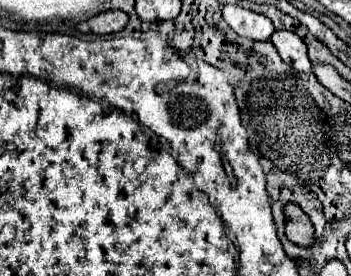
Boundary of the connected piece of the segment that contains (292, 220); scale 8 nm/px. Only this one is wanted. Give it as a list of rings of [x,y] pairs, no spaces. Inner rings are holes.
[[[287,204],[285,206],[285,218],[287,218],[287,228],[285,234],[287,238],[303,248],[313,246],[315,242],[315,228],[311,224],[311,220],[305,216],[305,212],[301,212],[301,208],[297,208],[297,204]]]

